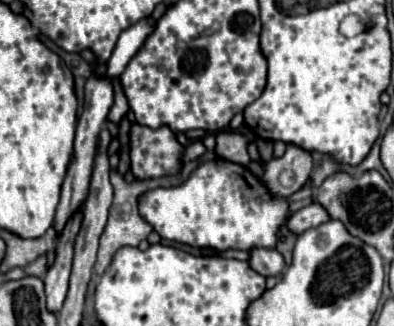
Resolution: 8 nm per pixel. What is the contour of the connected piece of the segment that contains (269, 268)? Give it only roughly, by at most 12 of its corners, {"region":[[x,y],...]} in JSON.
{"region":[[252,247],[248,265],[260,275],[280,275],[284,259],[276,249]]}

